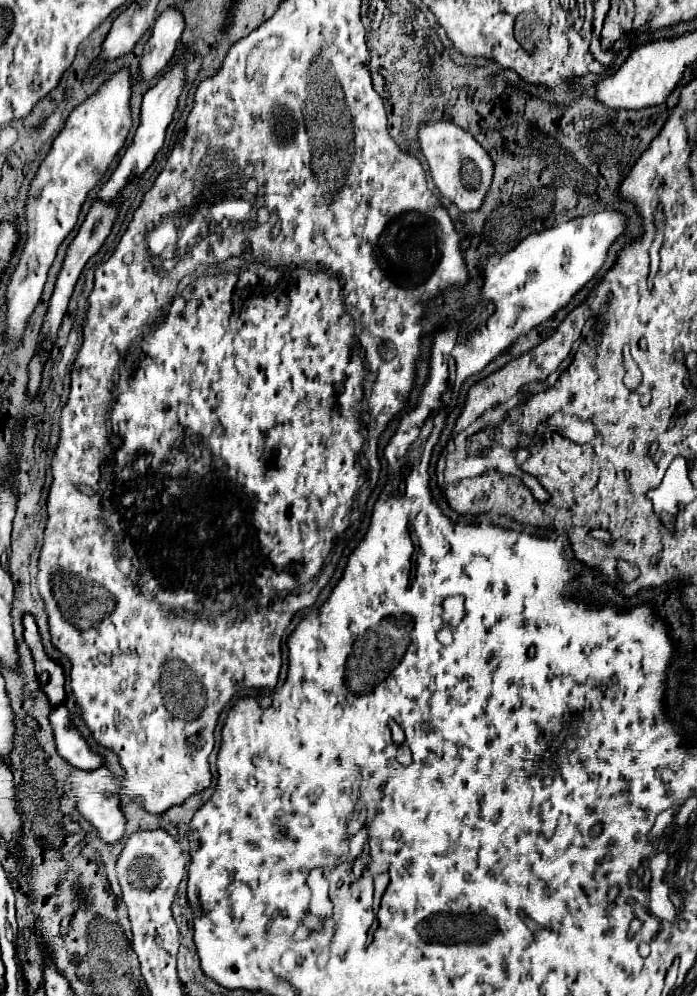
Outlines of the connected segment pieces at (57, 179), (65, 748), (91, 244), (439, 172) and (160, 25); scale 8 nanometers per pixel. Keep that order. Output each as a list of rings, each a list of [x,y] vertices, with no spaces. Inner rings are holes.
[[[128,69],[112,75],[102,87],[78,105],[66,119],[64,129],[56,135],[52,149],[42,159],[30,191],[26,195],[26,245],[6,285],[6,331],[4,337],[12,347],[22,341],[28,319],[40,301],[48,269],[56,257],[60,243],[74,229],[82,203],[90,189],[102,179],[108,165],[122,149],[130,131],[130,73]]]
[[[58,705],[50,711],[50,725],[56,739],[56,749],[60,757],[64,757],[72,767],[92,771],[96,767],[102,767],[104,761],[100,755],[92,753],[92,749],[86,745],[78,729],[72,725],[66,705]]]
[[[96,201],[90,209],[90,213],[86,215],[86,221],[82,223],[78,235],[74,237],[74,241],[68,245],[68,251],[66,251],[66,257],[64,257],[64,265],[58,273],[58,279],[56,279],[56,285],[54,285],[54,293],[48,301],[48,309],[46,309],[46,315],[44,315],[44,323],[42,323],[42,331],[40,331],[40,347],[36,349],[34,357],[30,359],[30,365],[28,365],[28,375],[30,375],[30,381],[28,381],[28,387],[26,387],[26,399],[30,401],[32,397],[36,397],[38,393],[38,387],[40,387],[40,381],[42,381],[42,369],[50,357],[50,351],[52,351],[52,345],[56,341],[56,333],[58,333],[58,327],[60,327],[60,321],[68,309],[68,301],[70,301],[70,295],[74,291],[74,285],[80,277],[80,271],[82,267],[86,265],[86,261],[102,247],[104,239],[108,237],[110,229],[112,229],[112,223],[116,221],[116,215],[118,215],[118,201],[114,201],[114,205],[104,205],[102,201]]]
[[[444,121],[420,127],[418,145],[430,165],[430,173],[434,175],[434,183],[440,193],[462,211],[480,209],[486,193],[490,191],[494,175],[494,161],[490,159],[488,151],[470,133]]]
[[[166,9],[154,23],[152,35],[144,45],[140,59],[140,75],[144,81],[154,79],[170,61],[184,29],[184,17],[176,9]]]

